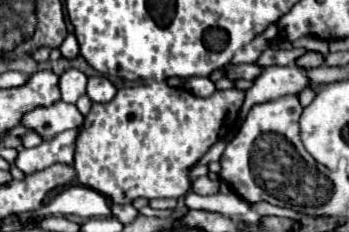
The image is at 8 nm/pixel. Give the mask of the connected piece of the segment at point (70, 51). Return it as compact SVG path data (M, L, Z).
M67 35L65 41L63 41L63 45L59 47L59 51L61 51L61 55L63 55L65 59L73 59L73 57L77 57L77 55L79 55L79 45L77 45L75 35Z

